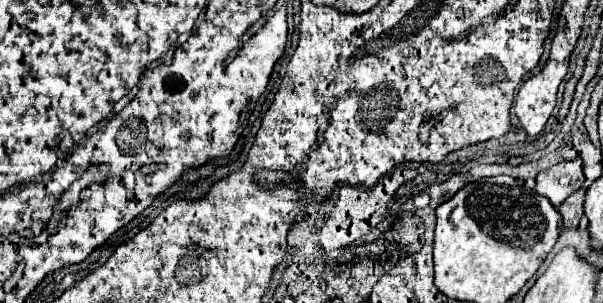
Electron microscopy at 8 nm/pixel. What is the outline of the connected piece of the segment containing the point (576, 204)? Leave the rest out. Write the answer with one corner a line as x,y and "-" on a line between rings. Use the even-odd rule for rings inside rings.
585,189
575,191
563,205
557,207
557,211
563,217
563,227
577,227
581,217
583,217
583,197
585,197

